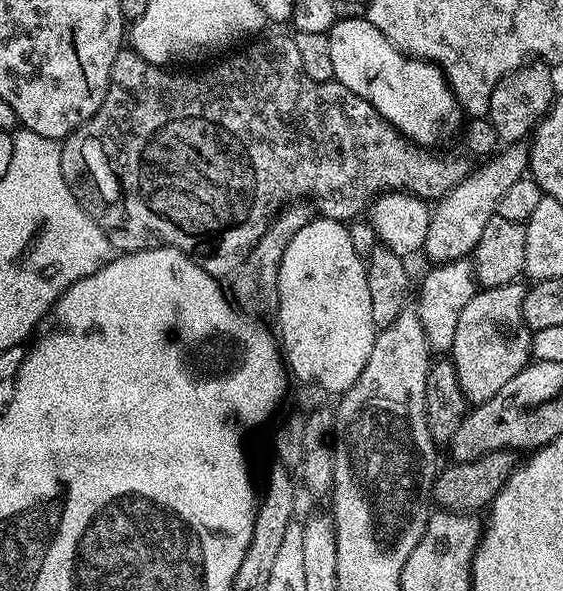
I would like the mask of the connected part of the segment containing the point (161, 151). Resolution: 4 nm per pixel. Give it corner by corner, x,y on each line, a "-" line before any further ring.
290,35
271,36
268,40
259,39
263,38
252,39
243,46
248,48
240,47
240,52
229,57
227,64
207,68
196,76
186,76
183,72
167,72
171,70
145,62
145,58
130,50
121,50
117,54
105,102
101,102
97,114
93,114
89,122
73,130
73,134
69,134
61,144
61,170
65,174
65,182
80,206
107,235
112,249
124,253
140,252
146,248
176,248
186,256
201,262
210,276
227,278
239,269
241,262
245,262
249,250
257,246
261,234
265,234
265,230
271,227
271,221
288,202
306,198
317,205
318,215
322,219
351,222
354,216
359,216
362,212
364,215
372,201
380,194
406,192
408,196
418,196
420,200
437,202
468,175
469,166
461,157
438,156
438,151
411,143
389,121
381,118
381,114
377,114
377,110
373,110
373,106
365,102
365,98
358,96
338,80
327,80
324,84
313,82
313,78
305,74
305,66
301,66
300,54

